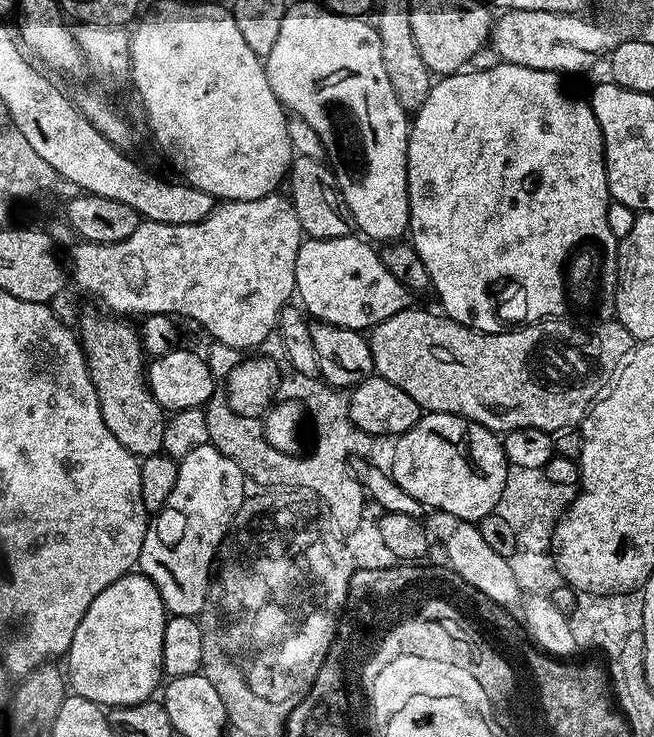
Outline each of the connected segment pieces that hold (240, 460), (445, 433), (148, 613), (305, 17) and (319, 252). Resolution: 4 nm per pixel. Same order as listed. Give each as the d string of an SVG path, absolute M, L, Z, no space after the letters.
M216 398L206 408L206 436L211 447L217 448L226 458L230 458L243 470L245 477L256 486L279 486L305 488L311 486L319 489L328 501L331 501L336 516L341 519L343 529L354 530L366 516L366 493L363 485L351 474L346 474L346 465L340 456L348 456L348 448L352 448L352 440L356 440L356 431L348 432L344 420L336 420L336 432L328 428L324 440L319 447L320 456L311 460L308 454L279 452L266 442L263 423L257 417L238 414L228 405L227 399Z
M424 412L412 428L395 437L394 443L391 478L411 498L416 498L420 503L428 500L425 509L432 510L436 504L440 504L438 512L454 514L454 518L473 522L495 513L496 504L506 486L509 468L501 437L497 433L464 416L455 416L453 412Z
M139 570L110 582L94 602L82 614L82 622L78 622L78 630L74 630L74 642L68 647L66 661L66 680L75 695L86 698L90 702L108 708L117 708L127 704L137 704L149 699L152 692L162 684L162 638L166 630L169 613L164 607L162 598L150 582L150 578Z
M296 4L285 7L282 27L278 29L278 38L274 42L274 50L264 60L264 69L270 82L270 90L280 99L281 104L289 113L306 118L314 130L318 130L318 138L322 138L325 153L330 157L330 167L336 174L336 181L342 190L342 198L346 198L346 206L350 206L353 225L369 241L396 242L400 235L408 232L408 133L410 131L410 116L398 102L394 94L394 86L390 86L390 74L386 74L386 62L382 62L382 42L378 38L375 27L367 19L354 16L339 16L327 8L316 4Z
M356 234L333 240L305 239L296 259L295 295L313 321L357 330L371 330L410 304L408 289L386 270L379 251Z

